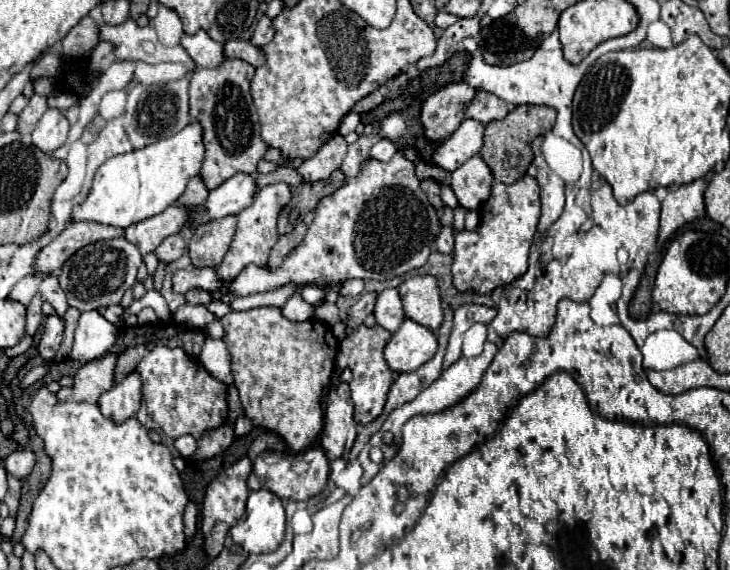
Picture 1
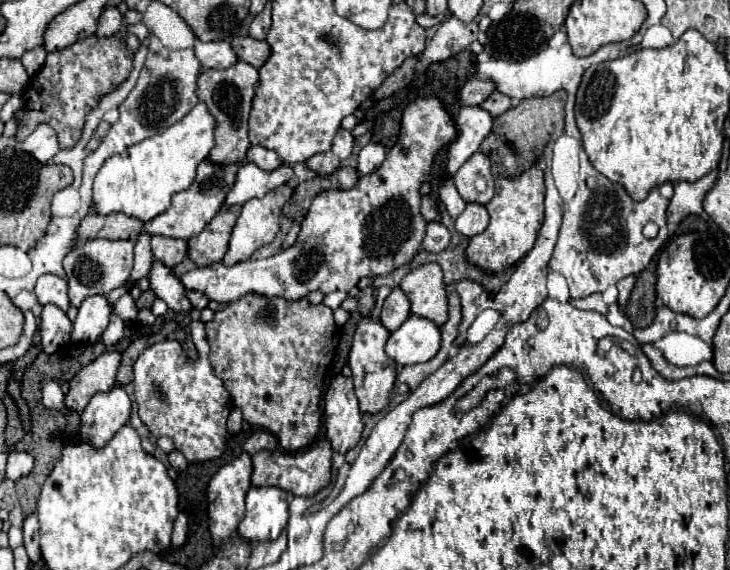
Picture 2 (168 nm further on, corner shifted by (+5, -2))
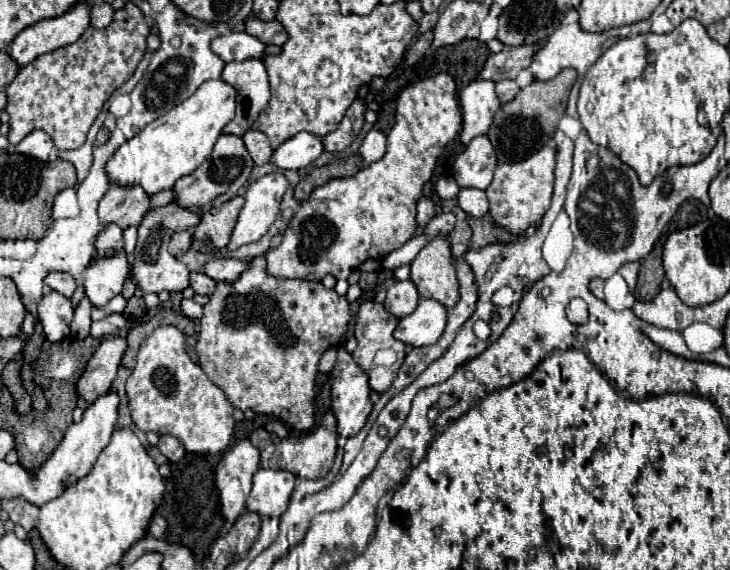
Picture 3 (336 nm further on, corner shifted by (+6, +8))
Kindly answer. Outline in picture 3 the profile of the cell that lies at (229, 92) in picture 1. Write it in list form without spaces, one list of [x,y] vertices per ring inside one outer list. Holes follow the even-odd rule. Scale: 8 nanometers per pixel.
[[[247,58],[243,62],[227,62],[221,74],[221,80],[231,84],[237,92],[237,112],[233,122],[229,122],[221,132],[243,136],[251,128],[251,118],[257,118],[259,112],[269,102],[269,80],[261,58]]]

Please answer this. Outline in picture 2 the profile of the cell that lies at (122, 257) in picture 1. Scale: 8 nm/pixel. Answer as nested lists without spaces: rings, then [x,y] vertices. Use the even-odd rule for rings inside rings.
[[[86,240],[78,244],[66,258],[64,270],[68,274],[68,296],[70,302],[78,308],[84,298],[94,294],[108,294],[110,290],[122,286],[132,272],[134,260],[134,242],[132,240]]]

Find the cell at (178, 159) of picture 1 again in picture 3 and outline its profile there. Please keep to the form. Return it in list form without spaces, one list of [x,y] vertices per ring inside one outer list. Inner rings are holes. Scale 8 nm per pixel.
[[[221,80],[203,82],[191,98],[169,110],[165,116],[153,120],[137,136],[119,146],[117,152],[107,160],[107,178],[121,188],[141,186],[149,196],[171,190],[181,176],[191,174],[211,154],[223,126],[229,124],[233,116],[233,86]]]

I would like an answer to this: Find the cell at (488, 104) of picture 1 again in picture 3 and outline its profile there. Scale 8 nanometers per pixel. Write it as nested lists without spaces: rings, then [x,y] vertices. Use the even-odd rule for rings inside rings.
[[[501,80],[495,84],[495,92],[497,92],[499,100],[505,104],[515,98],[515,94],[519,92],[519,86],[515,84],[515,80]]]

